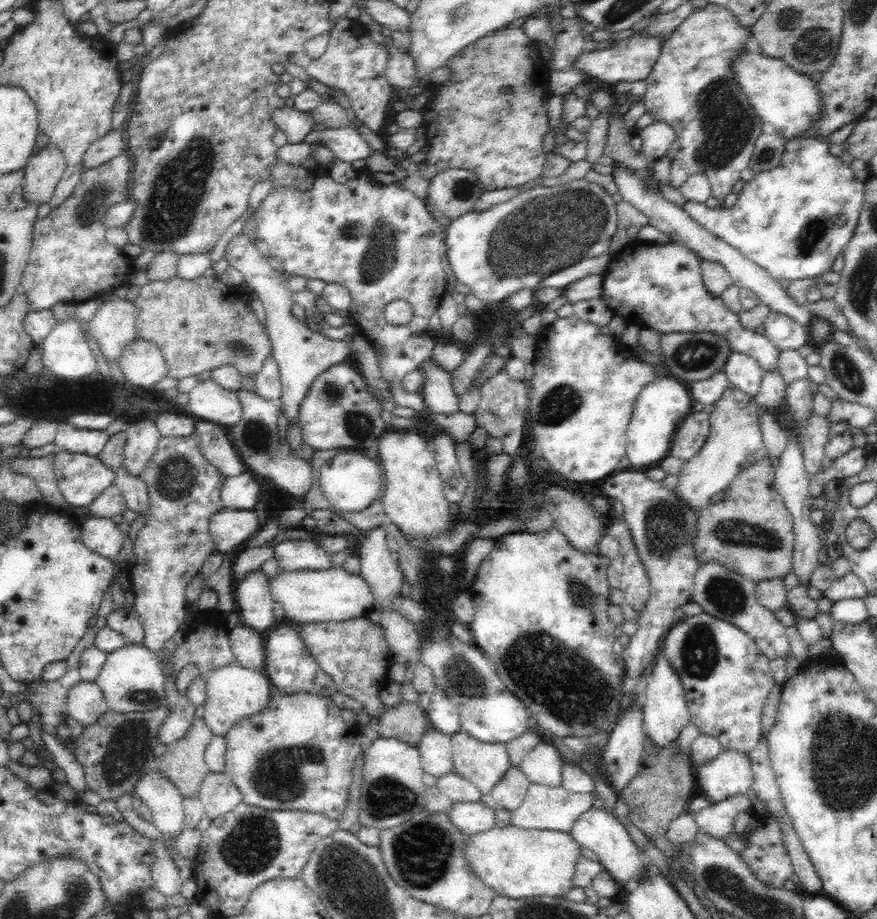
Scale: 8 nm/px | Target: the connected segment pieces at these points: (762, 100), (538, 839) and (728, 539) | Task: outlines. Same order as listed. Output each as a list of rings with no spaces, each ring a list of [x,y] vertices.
[[[747,50],[737,61],[735,72],[737,82],[750,99],[761,122],[772,125],[786,143],[793,138],[802,137],[802,134],[819,122],[823,114],[823,97],[817,88],[817,82],[794,71],[781,59],[757,56]]]
[[[510,825],[494,826],[486,832],[466,837],[466,857],[472,871],[498,895],[510,898],[562,897],[575,887],[574,874],[581,846],[569,832],[526,830]]]
[[[769,457],[754,464],[738,474],[724,490],[724,496],[717,504],[707,511],[699,513],[697,538],[695,548],[699,555],[699,562],[720,562],[729,570],[742,574],[745,578],[760,581],[789,574],[793,564],[793,547],[795,533],[793,532],[793,518],[786,508],[782,496],[774,486],[774,467],[770,465]]]

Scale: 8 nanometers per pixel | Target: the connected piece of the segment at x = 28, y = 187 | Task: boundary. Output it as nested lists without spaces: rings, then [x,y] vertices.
[[[50,143],[37,155],[32,155],[24,169],[24,201],[28,204],[49,204],[54,197],[56,186],[61,182],[65,171],[65,160],[61,150]]]

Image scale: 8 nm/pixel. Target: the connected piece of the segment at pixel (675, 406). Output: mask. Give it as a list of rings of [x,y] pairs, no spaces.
[[[662,375],[650,382],[636,398],[634,412],[627,426],[628,442],[625,455],[630,460],[630,466],[650,466],[668,456],[676,429],[691,413],[691,408],[692,398],[688,385],[674,376]]]

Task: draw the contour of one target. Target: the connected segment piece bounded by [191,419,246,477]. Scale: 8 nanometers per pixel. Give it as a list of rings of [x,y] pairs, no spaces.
[[[196,419],[196,428],[191,436],[208,461],[222,474],[232,477],[246,472],[243,460],[232,444],[227,427]]]

